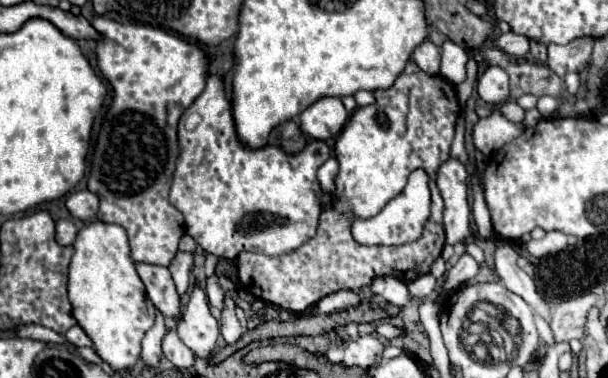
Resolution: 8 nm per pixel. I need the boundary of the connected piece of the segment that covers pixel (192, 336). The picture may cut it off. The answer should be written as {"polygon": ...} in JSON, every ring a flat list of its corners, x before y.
{"polygon":[[195,281,191,301,185,307,183,315,177,319,179,339,199,357,207,359,216,350,219,335,217,320,209,313,205,293,199,291,199,283]]}

